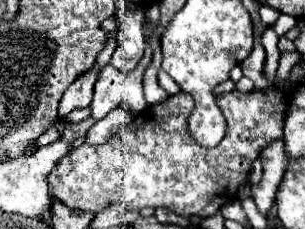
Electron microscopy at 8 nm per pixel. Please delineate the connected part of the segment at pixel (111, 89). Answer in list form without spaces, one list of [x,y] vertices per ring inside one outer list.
[[[144,19],[144,39],[146,39],[146,51],[134,71],[122,73],[112,69],[112,65],[106,65],[100,69],[96,85],[94,85],[94,99],[90,105],[94,119],[106,117],[116,105],[120,105],[126,99],[126,93],[132,89],[136,89],[136,95],[142,97],[142,75],[146,67],[152,63],[152,47],[148,45],[148,39],[150,39],[148,19]]]

